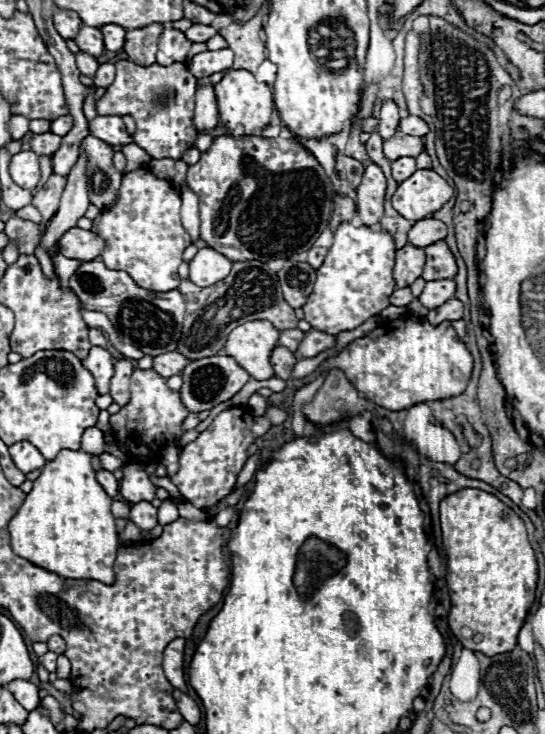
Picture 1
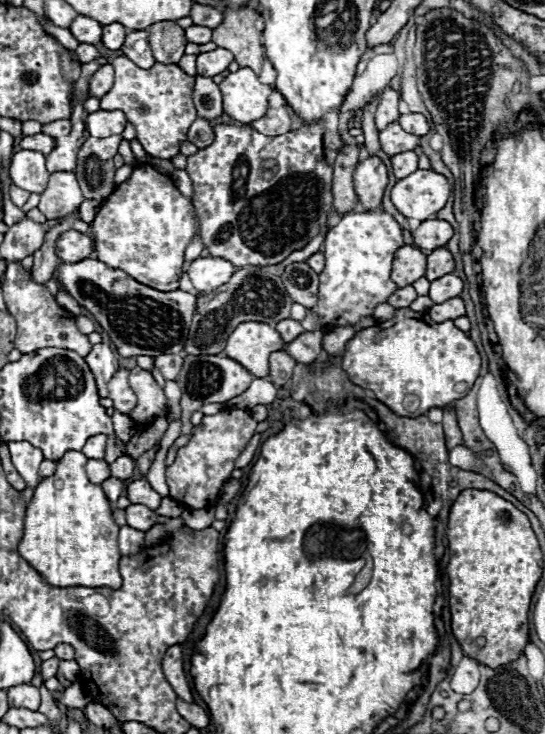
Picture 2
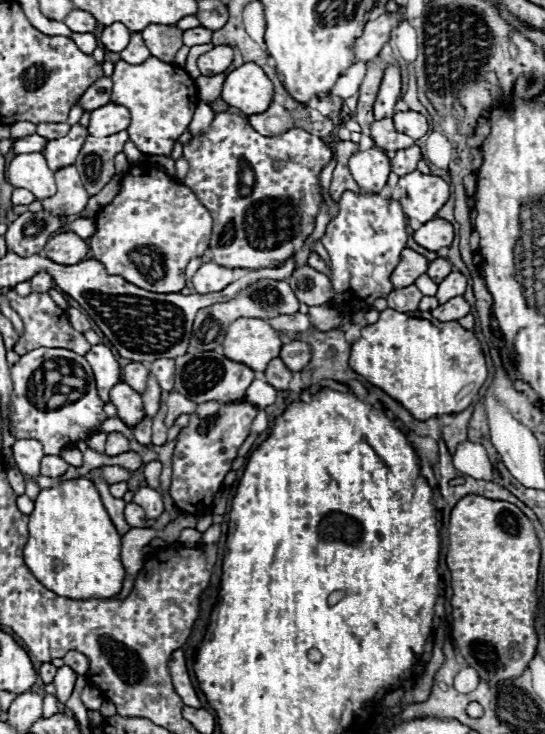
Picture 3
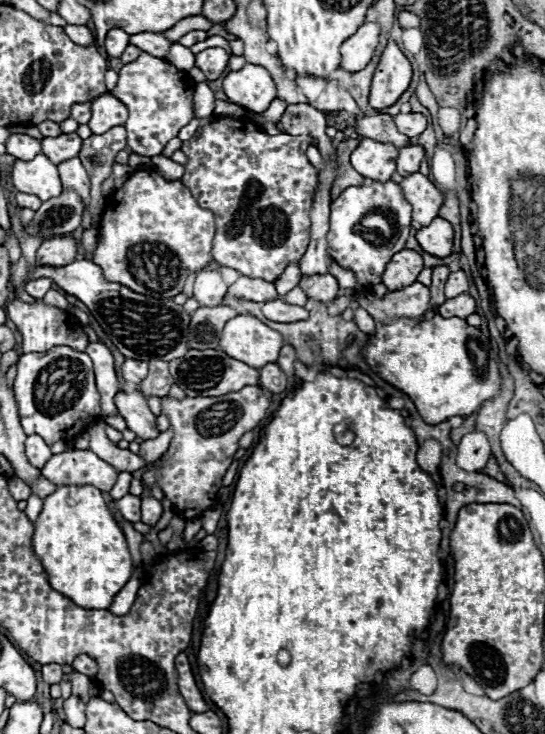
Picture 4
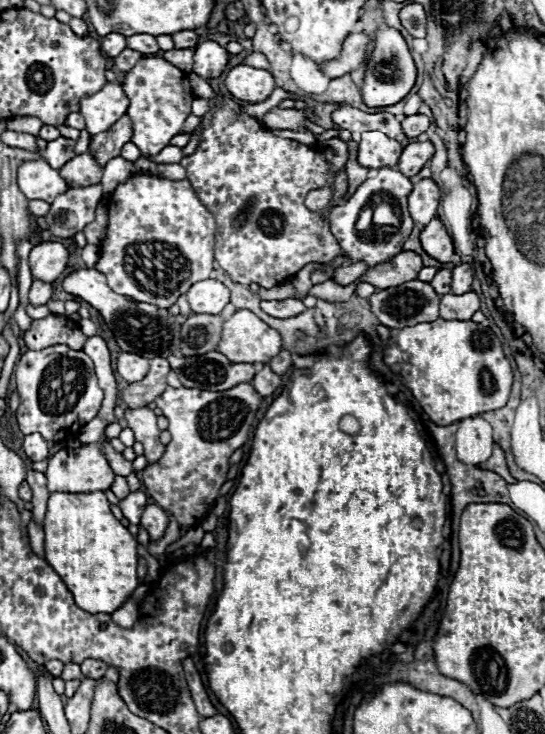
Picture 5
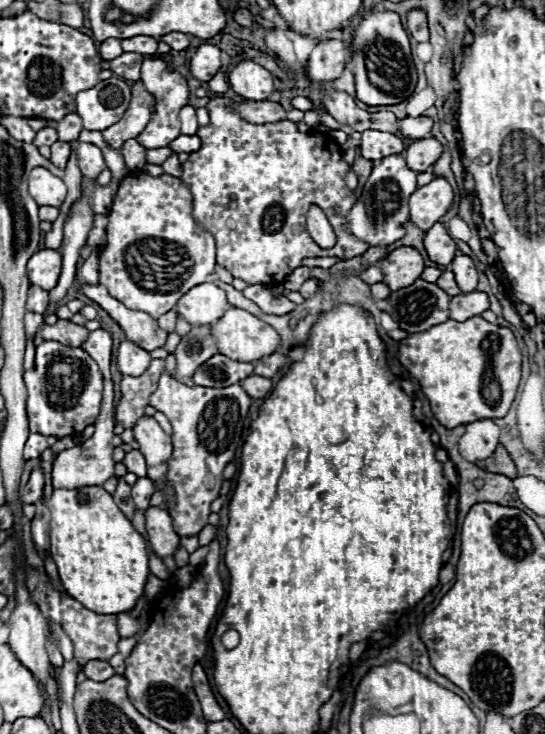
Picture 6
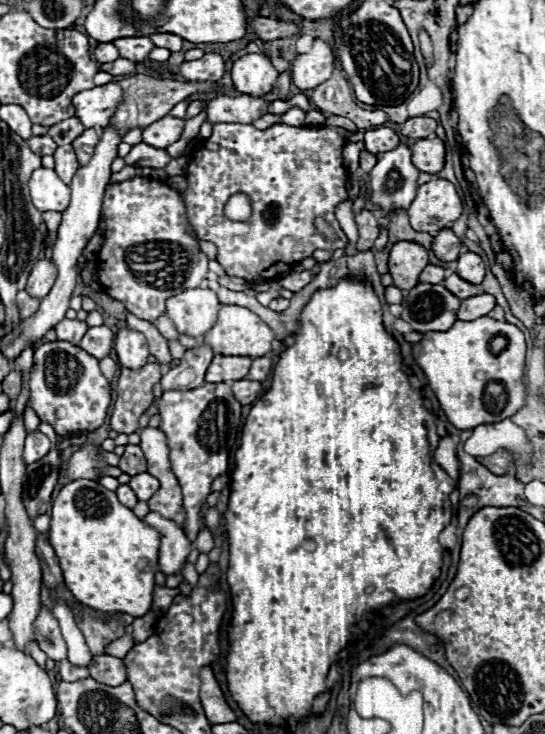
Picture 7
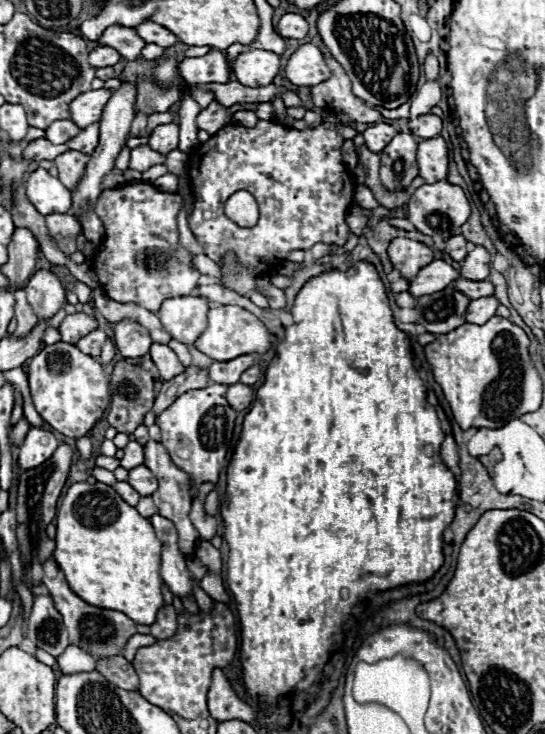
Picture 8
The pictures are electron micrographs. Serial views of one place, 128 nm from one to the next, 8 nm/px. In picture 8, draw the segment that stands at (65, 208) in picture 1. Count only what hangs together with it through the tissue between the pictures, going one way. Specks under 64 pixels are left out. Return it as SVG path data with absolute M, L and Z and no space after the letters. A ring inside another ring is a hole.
M22 288L16 290L14 296L16 296L14 316L16 316L16 320L18 320L18 328L16 328L16 332L14 332L12 336L24 336L24 334L28 334L28 332L34 328L34 324L38 322L38 318L34 316L34 310L32 310L30 304L26 302L26 294L24 294Z

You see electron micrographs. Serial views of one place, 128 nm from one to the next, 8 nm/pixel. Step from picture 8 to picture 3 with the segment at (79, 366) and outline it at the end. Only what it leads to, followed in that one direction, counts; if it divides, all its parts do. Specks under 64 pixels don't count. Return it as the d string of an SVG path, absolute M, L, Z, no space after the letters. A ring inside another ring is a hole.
M36 348L28 354L24 354L12 368L12 382L14 382L14 392L10 396L10 432L20 440L20 438L32 438L38 440L44 446L44 454L58 456L64 446L76 444L80 440L90 438L92 434L104 432L102 424L106 420L104 414L104 404L96 394L96 384L92 376L92 368L86 362L84 356L78 356L76 352L64 350L64 348ZM52 372L60 376L60 382L54 384Z

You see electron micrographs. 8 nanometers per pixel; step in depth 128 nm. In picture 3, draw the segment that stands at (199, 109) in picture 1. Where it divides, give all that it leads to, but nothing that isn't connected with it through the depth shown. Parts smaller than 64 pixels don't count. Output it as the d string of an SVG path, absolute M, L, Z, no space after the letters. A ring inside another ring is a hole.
M228 72L224 74L218 74L218 76L198 76L196 78L196 86L198 86L198 96L202 102L206 104L212 104L220 98L220 90L222 90L222 84L224 84L224 78L226 78Z

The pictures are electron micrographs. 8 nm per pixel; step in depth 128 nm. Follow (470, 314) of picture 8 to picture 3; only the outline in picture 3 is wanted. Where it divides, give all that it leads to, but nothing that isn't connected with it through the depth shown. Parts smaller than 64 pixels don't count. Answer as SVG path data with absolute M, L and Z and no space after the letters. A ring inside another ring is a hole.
M462 296L450 298L446 304L440 304L436 310L432 310L432 316L442 320L442 322L446 322L446 320L460 320L466 314L470 314L470 304Z

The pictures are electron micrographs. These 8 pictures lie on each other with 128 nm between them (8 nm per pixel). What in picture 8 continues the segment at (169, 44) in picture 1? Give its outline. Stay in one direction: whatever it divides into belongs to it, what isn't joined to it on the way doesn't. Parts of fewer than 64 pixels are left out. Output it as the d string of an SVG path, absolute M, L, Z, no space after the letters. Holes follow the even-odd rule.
M120 26L106 28L98 44L110 44L126 60L138 60L142 56L142 48L146 46L146 42L134 32L134 28L120 28Z

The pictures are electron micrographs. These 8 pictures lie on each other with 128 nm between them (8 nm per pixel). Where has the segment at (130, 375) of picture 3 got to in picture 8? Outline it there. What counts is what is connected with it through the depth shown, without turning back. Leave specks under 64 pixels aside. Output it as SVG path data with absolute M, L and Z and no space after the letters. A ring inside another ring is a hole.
M118 322L114 328L114 344L124 358L142 358L150 350L150 334L138 322Z

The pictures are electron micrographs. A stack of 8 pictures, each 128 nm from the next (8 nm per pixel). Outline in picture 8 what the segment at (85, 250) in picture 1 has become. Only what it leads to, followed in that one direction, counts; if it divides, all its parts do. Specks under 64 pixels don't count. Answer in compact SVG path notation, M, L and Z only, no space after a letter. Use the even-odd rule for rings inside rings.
M38 270L24 290L38 318L52 318L64 304L64 288L50 270Z

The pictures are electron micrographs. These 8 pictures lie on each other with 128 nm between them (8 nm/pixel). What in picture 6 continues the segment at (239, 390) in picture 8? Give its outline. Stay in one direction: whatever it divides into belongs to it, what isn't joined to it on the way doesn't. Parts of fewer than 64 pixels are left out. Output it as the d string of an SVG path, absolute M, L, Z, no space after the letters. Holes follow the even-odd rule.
M250 376L246 380L240 382L244 386L244 390L252 396L252 398L262 398L272 390L272 380L264 378L264 376Z

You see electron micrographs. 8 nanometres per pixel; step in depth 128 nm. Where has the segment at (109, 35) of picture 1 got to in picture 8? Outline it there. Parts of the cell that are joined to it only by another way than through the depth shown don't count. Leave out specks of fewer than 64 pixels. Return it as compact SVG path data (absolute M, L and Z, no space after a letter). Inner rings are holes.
M98 46L90 52L88 56L88 62L94 66L94 68L102 68L102 66L114 66L116 62L120 60L120 54L110 48L110 46Z

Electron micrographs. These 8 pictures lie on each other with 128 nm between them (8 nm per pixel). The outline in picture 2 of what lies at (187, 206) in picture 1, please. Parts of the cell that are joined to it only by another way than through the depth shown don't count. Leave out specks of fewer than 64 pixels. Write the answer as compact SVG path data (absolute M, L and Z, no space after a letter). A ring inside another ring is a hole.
M176 170L176 172L172 174L172 180L176 182L178 190L180 190L180 192L182 192L186 198L190 198L190 200L192 200L192 196L194 196L194 190L192 190L192 182L190 182L188 174L186 174L184 170ZM194 236L194 238L192 238L192 242L190 242L190 244L188 244L188 248L186 248L186 258L188 258L190 262L192 262L192 260L196 260L196 258L200 256L202 248L204 248L204 244L202 244L200 236Z

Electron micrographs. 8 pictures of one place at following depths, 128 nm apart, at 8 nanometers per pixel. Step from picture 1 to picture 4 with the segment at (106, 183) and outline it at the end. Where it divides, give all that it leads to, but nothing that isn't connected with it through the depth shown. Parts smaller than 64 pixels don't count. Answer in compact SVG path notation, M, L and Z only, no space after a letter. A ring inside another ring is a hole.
M124 126L112 128L106 134L92 134L82 142L80 150L80 160L82 166L86 168L90 176L90 208L94 214L94 222L98 222L102 208L104 208L104 198L102 198L102 182L112 174L114 158L120 150L126 148L126 130Z

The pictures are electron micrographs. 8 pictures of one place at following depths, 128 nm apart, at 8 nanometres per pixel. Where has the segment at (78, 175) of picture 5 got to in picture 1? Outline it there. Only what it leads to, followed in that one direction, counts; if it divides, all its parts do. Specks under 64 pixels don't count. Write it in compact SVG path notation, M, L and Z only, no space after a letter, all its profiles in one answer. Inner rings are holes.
M52 174L52 176L48 178L48 182L34 194L32 204L38 208L38 212L42 214L44 222L48 222L48 220L56 214L60 196L62 196L62 192L64 192L64 186L66 186L66 176Z

